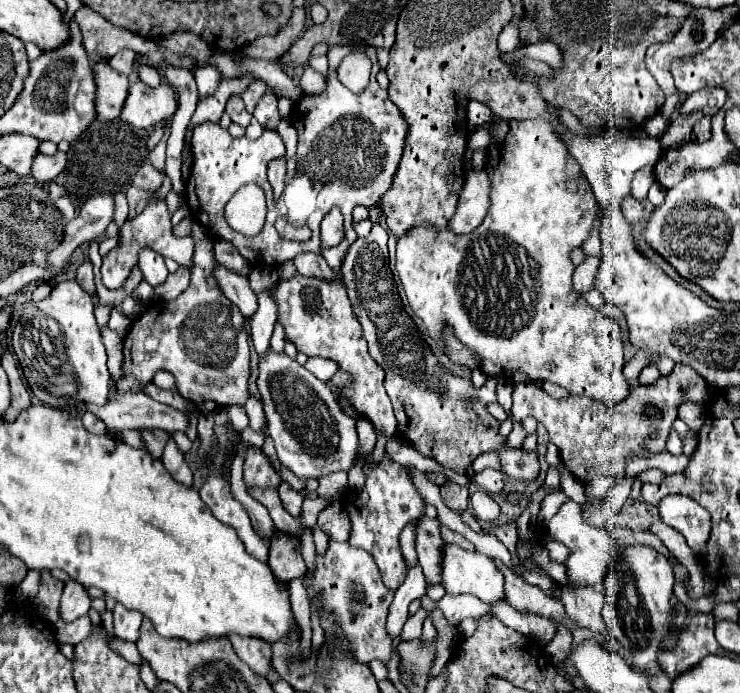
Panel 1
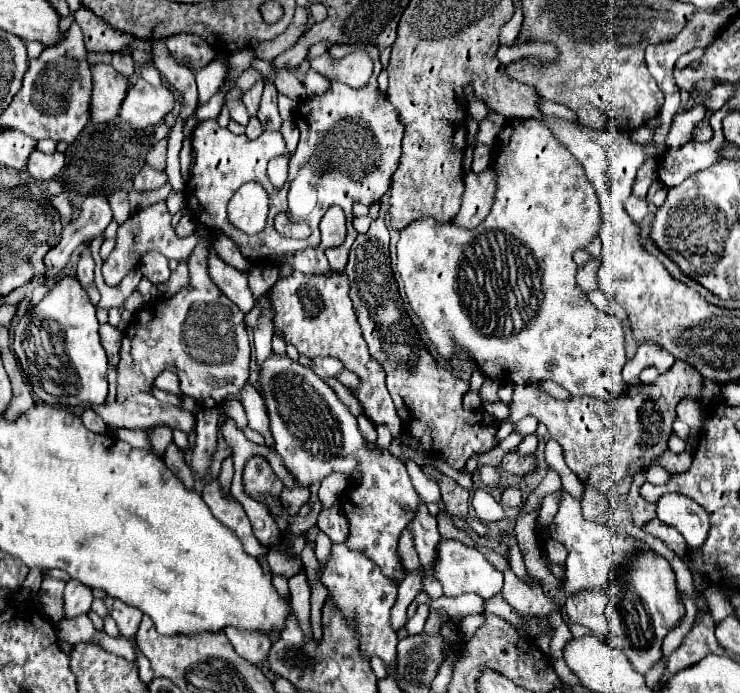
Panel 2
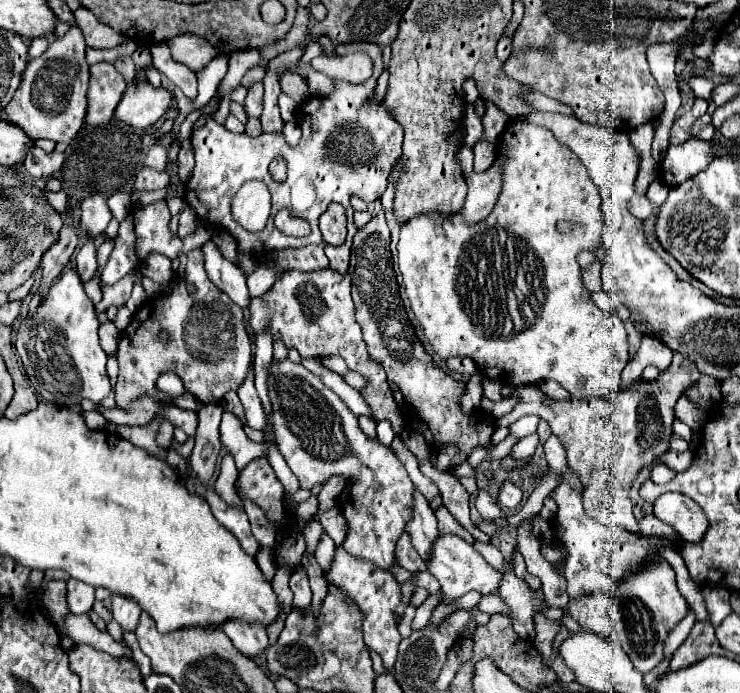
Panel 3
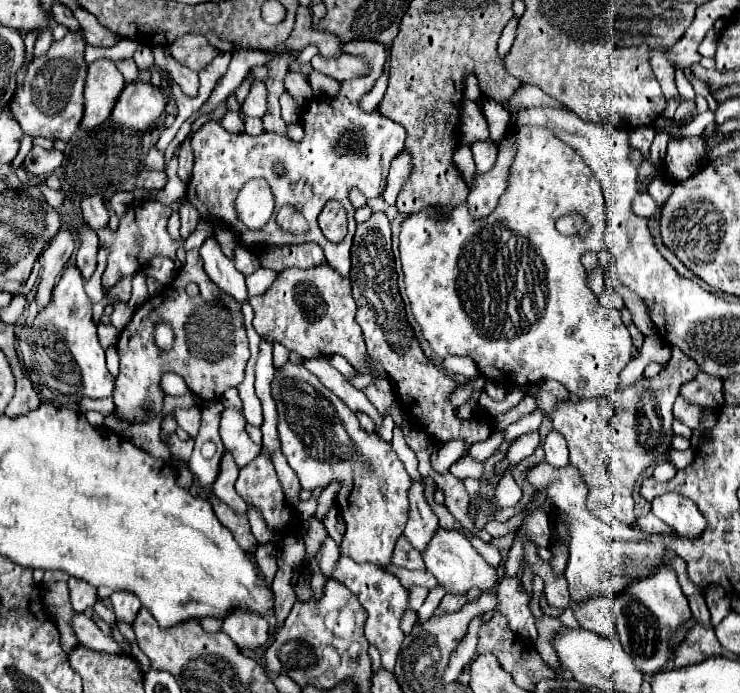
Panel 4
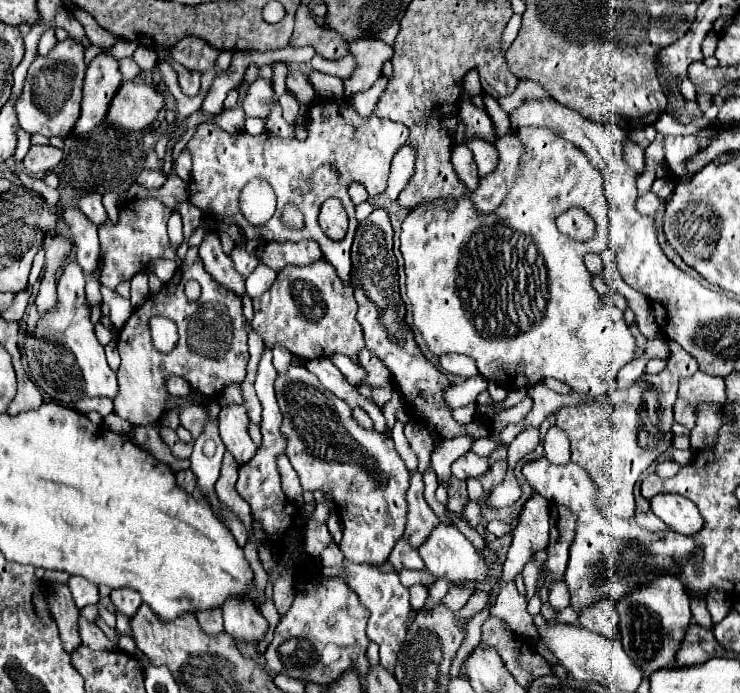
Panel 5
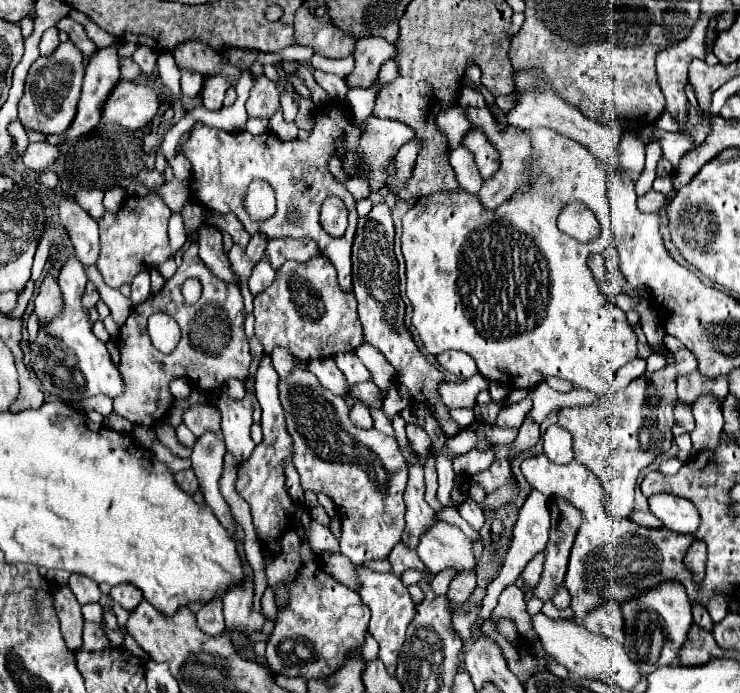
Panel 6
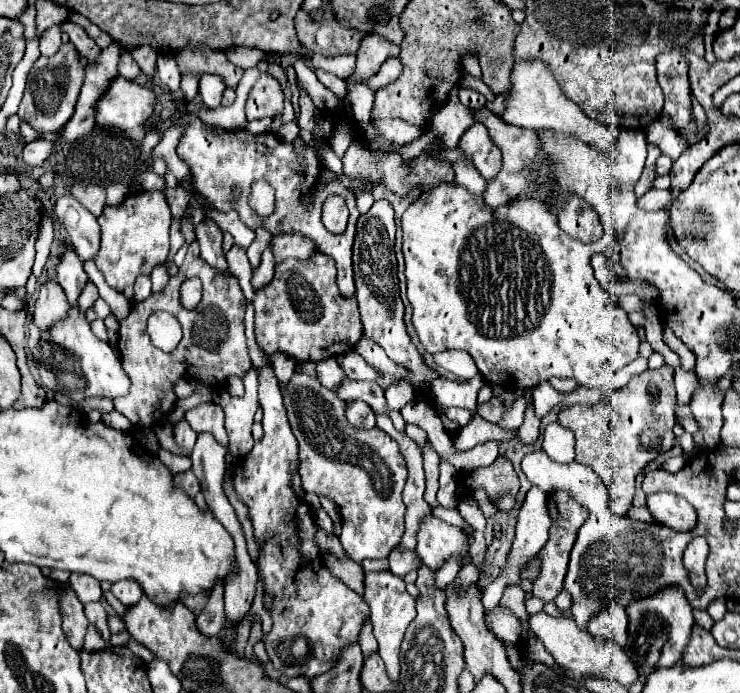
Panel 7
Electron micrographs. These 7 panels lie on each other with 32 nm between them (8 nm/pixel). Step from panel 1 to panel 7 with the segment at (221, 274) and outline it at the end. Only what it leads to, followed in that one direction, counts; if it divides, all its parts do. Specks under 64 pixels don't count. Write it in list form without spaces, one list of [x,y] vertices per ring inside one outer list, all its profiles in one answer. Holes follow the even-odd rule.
[[[204,220],[196,226],[196,240],[200,244],[200,256],[220,274],[230,274],[226,254],[222,250],[222,230],[212,222]]]

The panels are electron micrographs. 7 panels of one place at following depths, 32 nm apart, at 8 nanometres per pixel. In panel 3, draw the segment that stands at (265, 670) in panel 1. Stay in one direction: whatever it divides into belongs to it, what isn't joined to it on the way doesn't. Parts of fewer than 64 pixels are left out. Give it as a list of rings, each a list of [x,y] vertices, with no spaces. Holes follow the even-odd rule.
[[[226,624],[222,630],[232,640],[234,648],[250,660],[258,658],[268,648],[266,628],[262,624]]]

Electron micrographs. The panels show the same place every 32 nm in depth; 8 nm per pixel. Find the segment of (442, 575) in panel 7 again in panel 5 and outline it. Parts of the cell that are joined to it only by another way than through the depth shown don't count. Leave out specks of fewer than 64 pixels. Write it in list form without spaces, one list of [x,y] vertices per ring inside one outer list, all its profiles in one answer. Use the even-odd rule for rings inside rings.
[[[436,580],[434,586],[430,588],[430,596],[428,596],[428,600],[426,600],[426,604],[422,608],[430,610],[434,604],[438,604],[438,600],[442,600],[446,596],[446,592],[448,592],[448,586],[442,580]]]

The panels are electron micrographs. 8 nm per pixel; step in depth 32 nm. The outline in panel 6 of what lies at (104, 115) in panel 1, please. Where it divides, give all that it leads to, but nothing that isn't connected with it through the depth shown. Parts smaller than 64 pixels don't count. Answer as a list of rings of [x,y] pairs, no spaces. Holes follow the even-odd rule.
[[[110,46],[110,48],[104,48],[104,50],[98,50],[98,54],[88,62],[86,66],[86,76],[84,76],[84,82],[86,86],[82,88],[82,98],[80,98],[80,104],[78,104],[78,116],[76,116],[76,122],[72,124],[72,128],[66,132],[66,138],[78,138],[82,134],[88,134],[92,128],[96,128],[96,124],[100,122],[100,106],[104,106],[104,102],[108,100],[108,96],[112,94],[114,86],[120,82],[120,70],[118,70],[118,54],[116,54],[116,46]]]

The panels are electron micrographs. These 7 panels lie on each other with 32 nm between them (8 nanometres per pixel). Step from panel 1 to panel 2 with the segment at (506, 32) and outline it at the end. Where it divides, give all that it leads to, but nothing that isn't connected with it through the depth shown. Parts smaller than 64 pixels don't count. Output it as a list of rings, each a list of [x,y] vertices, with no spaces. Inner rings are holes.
[[[516,8],[512,20],[502,28],[500,32],[500,46],[514,46],[516,44],[516,38],[518,38],[518,30],[522,26],[524,20],[523,12],[521,8]]]

